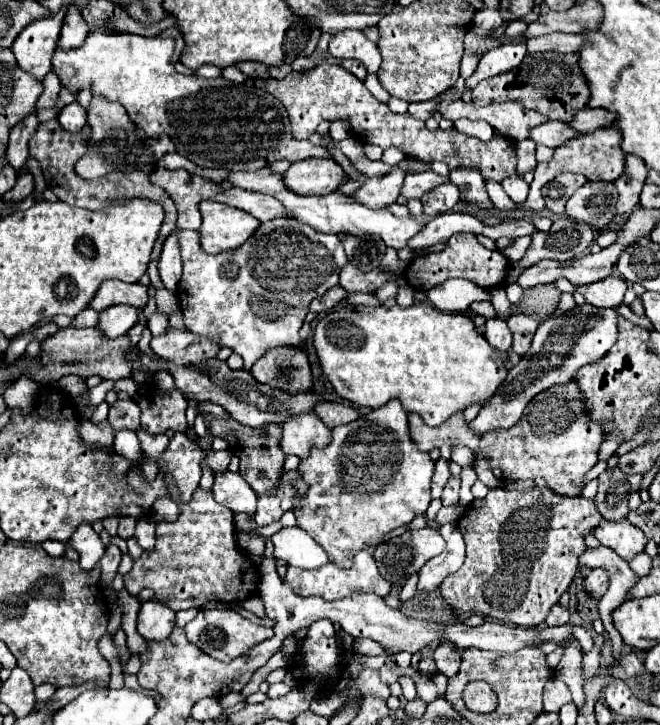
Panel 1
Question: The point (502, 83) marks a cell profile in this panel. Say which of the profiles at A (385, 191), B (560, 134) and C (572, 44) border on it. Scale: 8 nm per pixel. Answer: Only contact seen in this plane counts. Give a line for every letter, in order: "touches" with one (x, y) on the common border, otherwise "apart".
A: apart
B: touches (559, 120)
C: touches (552, 50)

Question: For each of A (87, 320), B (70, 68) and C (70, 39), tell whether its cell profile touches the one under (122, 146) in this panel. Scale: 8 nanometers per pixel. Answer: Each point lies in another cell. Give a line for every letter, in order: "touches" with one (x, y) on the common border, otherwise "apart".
A: apart
B: touches (135, 124)
C: apart

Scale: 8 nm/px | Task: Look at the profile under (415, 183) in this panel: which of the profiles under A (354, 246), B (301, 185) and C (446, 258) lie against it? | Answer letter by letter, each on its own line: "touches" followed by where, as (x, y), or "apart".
A: apart
B: apart
C: apart

